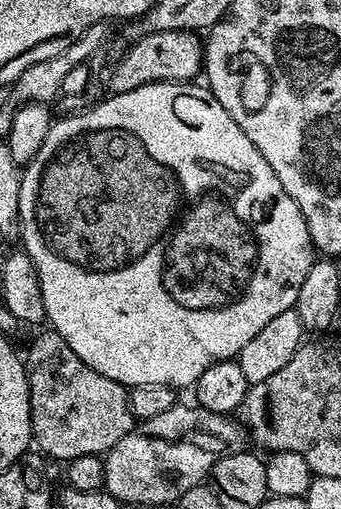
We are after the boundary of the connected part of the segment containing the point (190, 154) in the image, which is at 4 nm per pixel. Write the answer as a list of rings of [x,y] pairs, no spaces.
[[[195,81],[146,84],[142,88],[134,88],[130,92],[112,94],[108,96],[105,102],[98,103],[93,110],[88,108],[79,114],[61,117],[59,120],[53,121],[42,148],[38,148],[38,156],[34,156],[34,160],[28,163],[26,167],[27,177],[29,174],[32,178],[40,178],[40,183],[36,186],[36,198],[32,195],[32,192],[28,192],[25,193],[20,203],[22,250],[23,253],[30,256],[34,268],[38,272],[38,280],[42,288],[42,300],[46,304],[46,319],[50,323],[51,329],[61,334],[70,348],[78,354],[90,369],[101,373],[102,376],[109,377],[110,380],[120,382],[121,385],[127,388],[138,384],[166,384],[173,388],[181,388],[180,386],[195,387],[198,376],[202,376],[202,372],[206,372],[206,368],[210,368],[210,364],[235,359],[242,352],[242,348],[246,348],[246,344],[250,344],[250,340],[254,340],[254,336],[258,336],[258,332],[262,332],[262,328],[266,328],[266,324],[270,324],[270,320],[274,320],[274,316],[282,316],[282,312],[295,307],[298,300],[298,288],[302,288],[302,280],[306,280],[306,272],[310,272],[314,261],[314,247],[310,240],[310,232],[306,228],[306,220],[302,216],[298,204],[294,204],[294,200],[286,192],[286,188],[282,188],[278,176],[274,176],[274,168],[270,168],[270,164],[266,164],[262,152],[258,152],[258,148],[254,144],[250,144],[250,136],[246,132],[242,132],[242,128],[238,128],[238,124],[234,124],[230,112],[226,112],[226,108],[222,108],[222,104],[218,104],[218,100],[207,85],[196,85]]]

